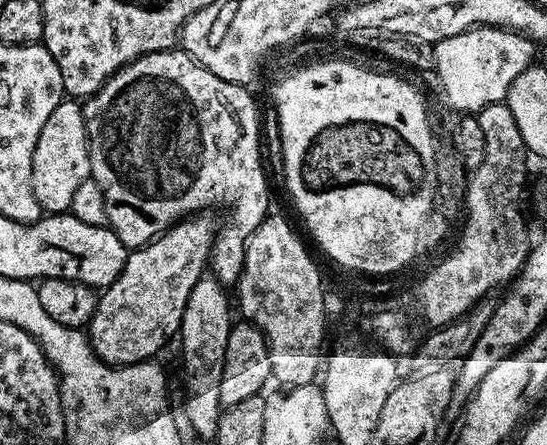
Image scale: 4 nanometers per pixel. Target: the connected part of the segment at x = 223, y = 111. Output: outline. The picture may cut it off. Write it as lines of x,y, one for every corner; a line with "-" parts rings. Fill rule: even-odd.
180,48
164,49
158,53
149,53
131,64
125,65
118,73
114,73
108,81
102,85
100,91
93,94
84,102
85,129
89,132
89,168
91,175
103,187
103,199
107,199
108,228
124,243
126,250
132,251
153,241
161,236
165,230
176,225
178,221
190,216
209,211
212,205
226,205
233,218
229,226
220,230
219,236
213,247
211,258
211,273
222,285
226,287
236,286
241,277
247,245
255,230
270,216
269,209
269,181
265,178
265,169
261,166
261,125
257,122
257,105
253,102
250,90
244,85
232,85
230,81
219,79
211,71
207,71
198,61
193,60
188,53

